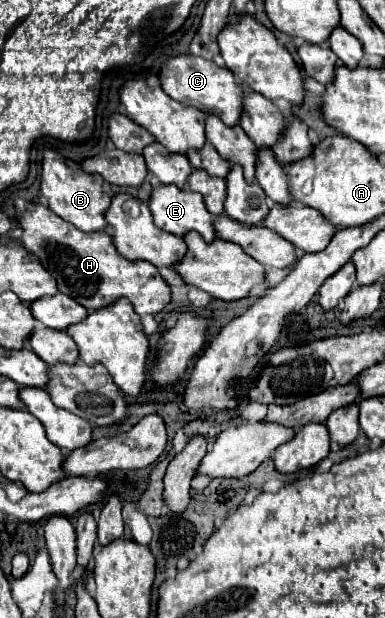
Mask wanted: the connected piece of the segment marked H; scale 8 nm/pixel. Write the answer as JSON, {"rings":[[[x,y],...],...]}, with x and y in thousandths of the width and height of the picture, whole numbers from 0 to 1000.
{"rings":[[[94,330],[88,343],[52,346],[52,366],[62,372],[57,395],[125,434],[125,440],[145,450],[151,469],[166,472],[171,479],[192,482],[203,492],[213,492],[229,502],[260,502],[286,492],[296,492],[312,482],[332,482],[348,492],[348,502],[364,511],[379,508],[410,508],[442,492],[442,463],[426,456],[416,447],[410,434],[395,430],[390,424],[338,424],[317,411],[301,411],[301,398],[291,398],[291,385],[275,375],[213,375],[182,359],[166,359],[156,350],[135,346],[130,337]]]}

